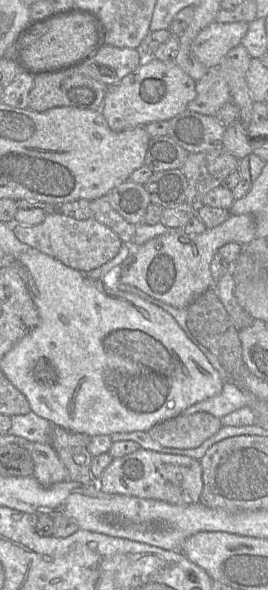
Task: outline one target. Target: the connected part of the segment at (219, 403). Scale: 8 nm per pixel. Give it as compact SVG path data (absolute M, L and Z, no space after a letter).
M230 380L224 384L220 394L188 407L181 415L189 416L198 412L205 412L221 419L246 406L248 406L248 400L245 393Z

